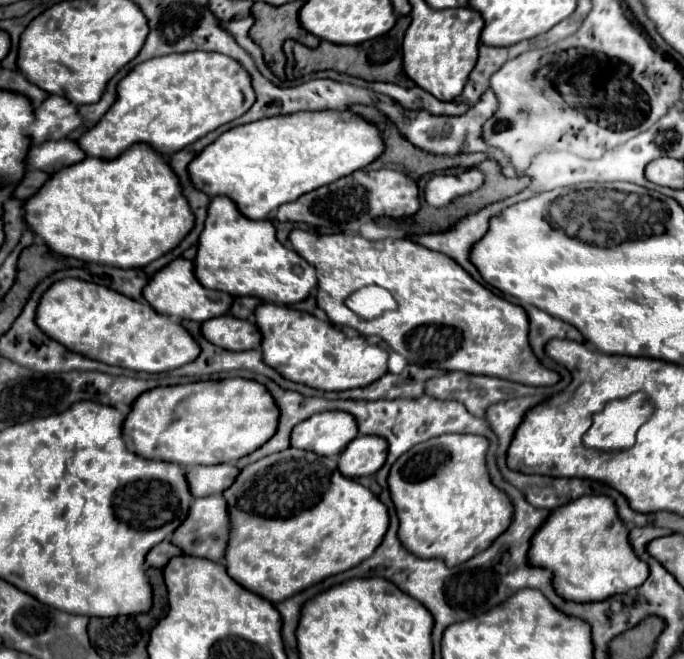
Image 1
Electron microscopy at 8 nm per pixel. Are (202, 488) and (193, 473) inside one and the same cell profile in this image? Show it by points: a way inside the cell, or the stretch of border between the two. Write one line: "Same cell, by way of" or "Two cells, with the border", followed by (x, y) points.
Same cell, by way of (195, 481)

